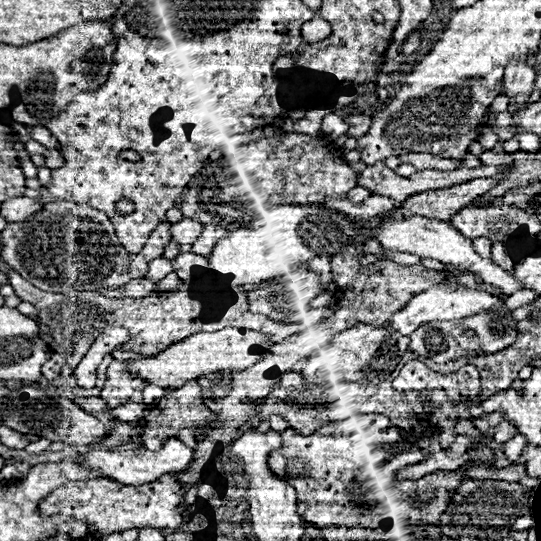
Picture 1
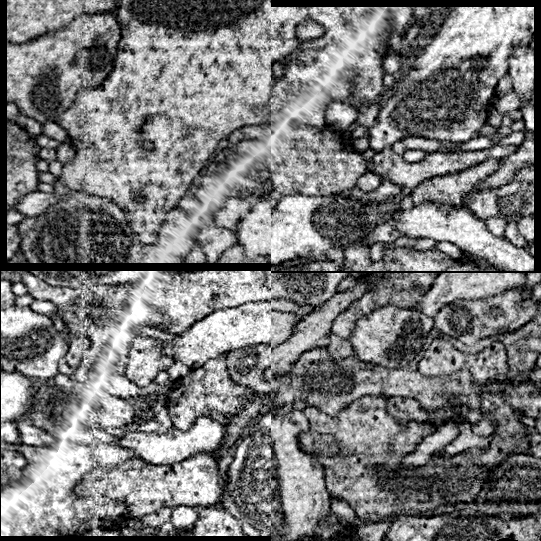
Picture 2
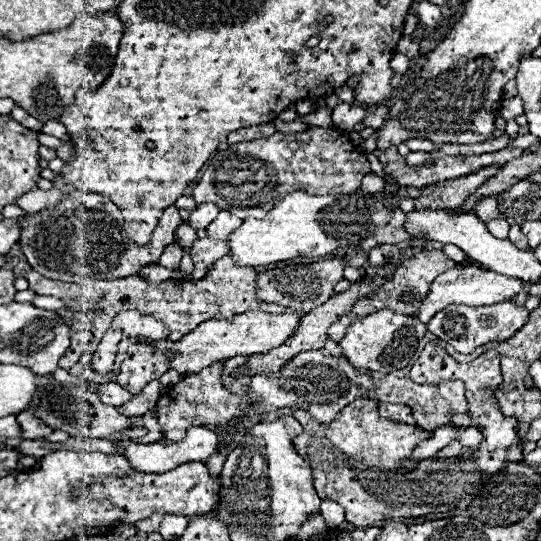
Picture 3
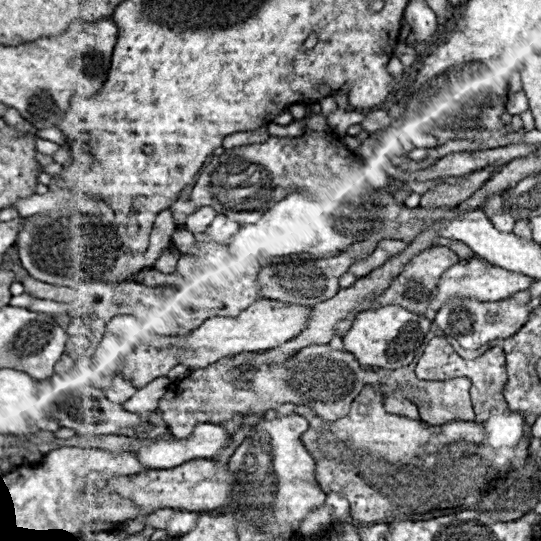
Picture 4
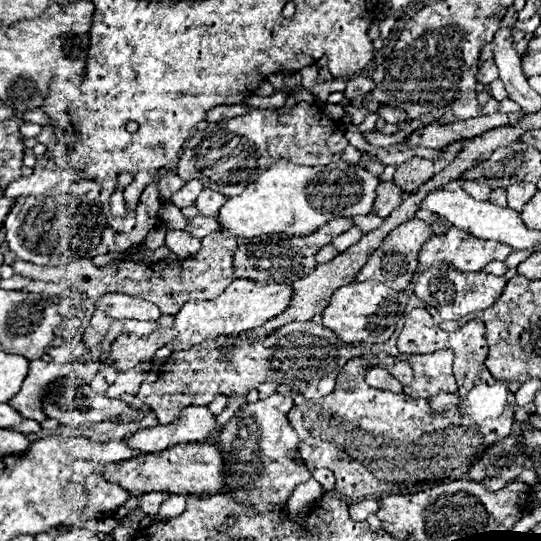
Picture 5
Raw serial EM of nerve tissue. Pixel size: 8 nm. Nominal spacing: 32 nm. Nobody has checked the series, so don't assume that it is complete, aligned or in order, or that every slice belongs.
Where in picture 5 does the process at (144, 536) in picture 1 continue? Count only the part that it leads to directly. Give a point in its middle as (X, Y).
(170, 509)

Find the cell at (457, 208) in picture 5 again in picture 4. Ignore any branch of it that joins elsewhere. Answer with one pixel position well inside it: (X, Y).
(474, 229)

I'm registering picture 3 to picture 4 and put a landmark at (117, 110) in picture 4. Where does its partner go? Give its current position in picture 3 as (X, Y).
(122, 106)

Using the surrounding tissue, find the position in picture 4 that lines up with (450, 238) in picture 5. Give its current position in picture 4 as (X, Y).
(473, 267)

